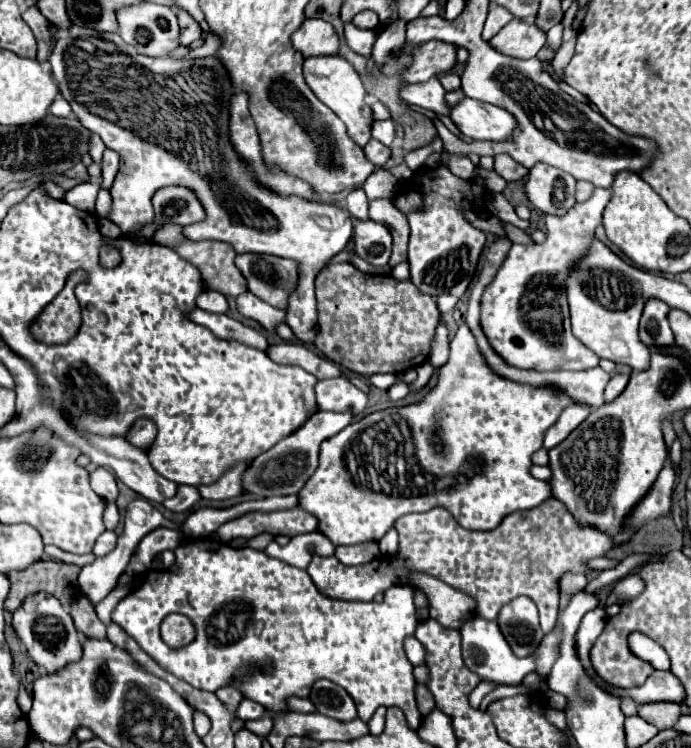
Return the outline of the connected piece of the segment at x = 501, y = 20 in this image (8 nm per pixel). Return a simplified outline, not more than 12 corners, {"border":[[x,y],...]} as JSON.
{"border":[[492,4],[482,30],[488,42],[500,26],[512,20],[512,14]]}

